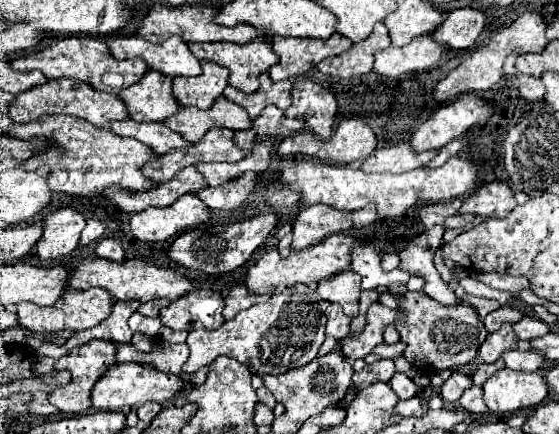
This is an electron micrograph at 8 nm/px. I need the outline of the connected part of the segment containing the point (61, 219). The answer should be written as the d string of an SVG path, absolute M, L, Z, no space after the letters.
M57 209L43 221L43 237L35 251L41 261L51 261L69 255L79 245L79 235L85 227L85 217L75 209Z

